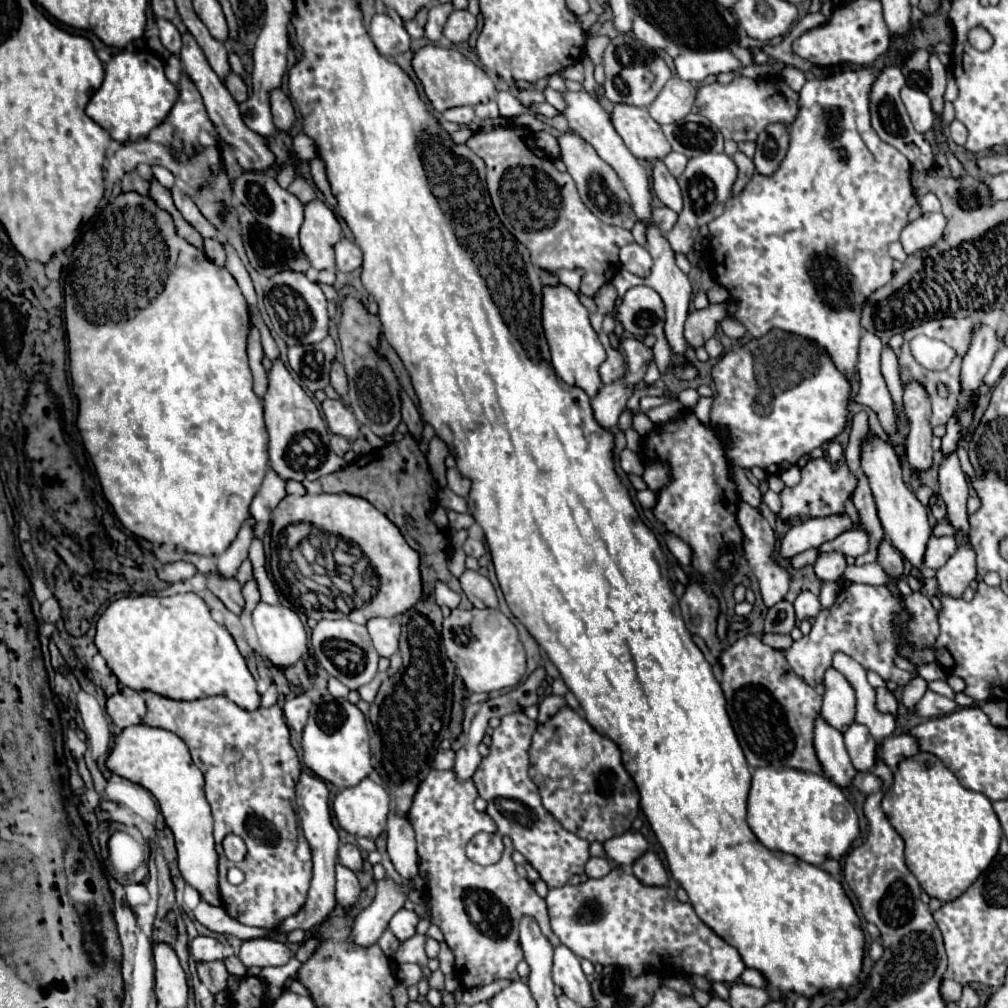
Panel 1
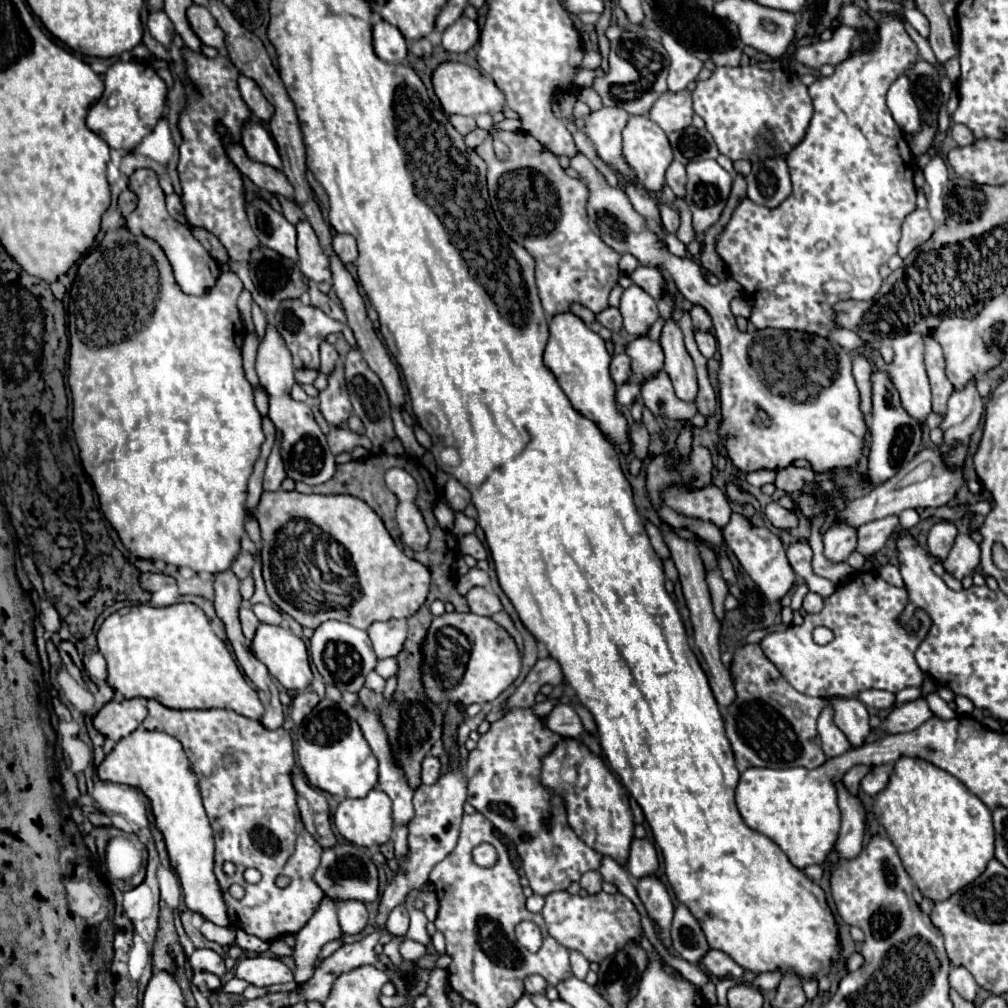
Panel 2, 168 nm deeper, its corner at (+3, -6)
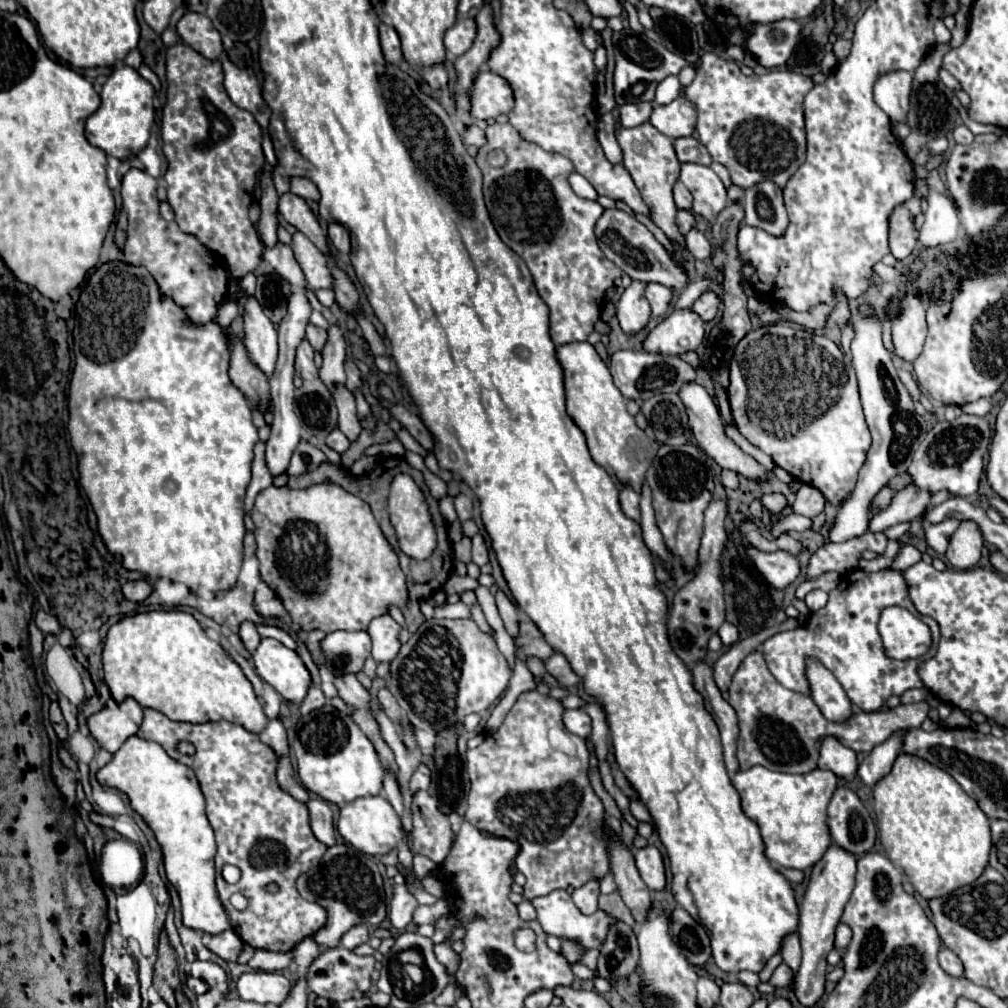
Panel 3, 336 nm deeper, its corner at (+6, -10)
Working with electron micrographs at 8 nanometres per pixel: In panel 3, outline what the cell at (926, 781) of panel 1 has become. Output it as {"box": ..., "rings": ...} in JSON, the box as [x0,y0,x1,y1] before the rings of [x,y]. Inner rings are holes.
{"box":[873,754,989,900],"rings":[[[899,754],[893,770],[875,784],[873,800],[879,840],[887,858],[907,874],[925,900],[975,882],[987,868],[989,818],[945,770],[917,756]]]}

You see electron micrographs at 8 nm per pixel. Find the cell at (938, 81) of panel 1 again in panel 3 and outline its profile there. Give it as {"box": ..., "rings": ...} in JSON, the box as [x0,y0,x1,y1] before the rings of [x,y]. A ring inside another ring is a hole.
{"box":[919,188,959,246],"rings":[[[929,188],[927,212],[925,212],[925,222],[921,226],[919,240],[925,246],[939,246],[945,242],[953,242],[957,236],[959,236],[957,208],[947,196]]]}

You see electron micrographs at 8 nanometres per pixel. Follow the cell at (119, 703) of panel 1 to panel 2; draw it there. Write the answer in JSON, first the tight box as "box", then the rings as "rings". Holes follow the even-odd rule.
{"box":[94,700,138,742],"rings":[[[112,700],[100,708],[100,712],[94,716],[94,728],[104,734],[106,738],[112,738],[118,742],[120,738],[128,736],[138,728],[138,720],[130,716],[130,712],[124,708],[124,704]]]}

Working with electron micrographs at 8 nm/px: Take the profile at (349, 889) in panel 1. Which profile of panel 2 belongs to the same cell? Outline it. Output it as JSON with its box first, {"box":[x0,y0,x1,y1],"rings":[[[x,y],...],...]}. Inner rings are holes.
{"box":[338,902,368,934],"rings":[[[338,902],[338,922],[344,934],[358,934],[366,928],[368,912],[362,902]]]}

